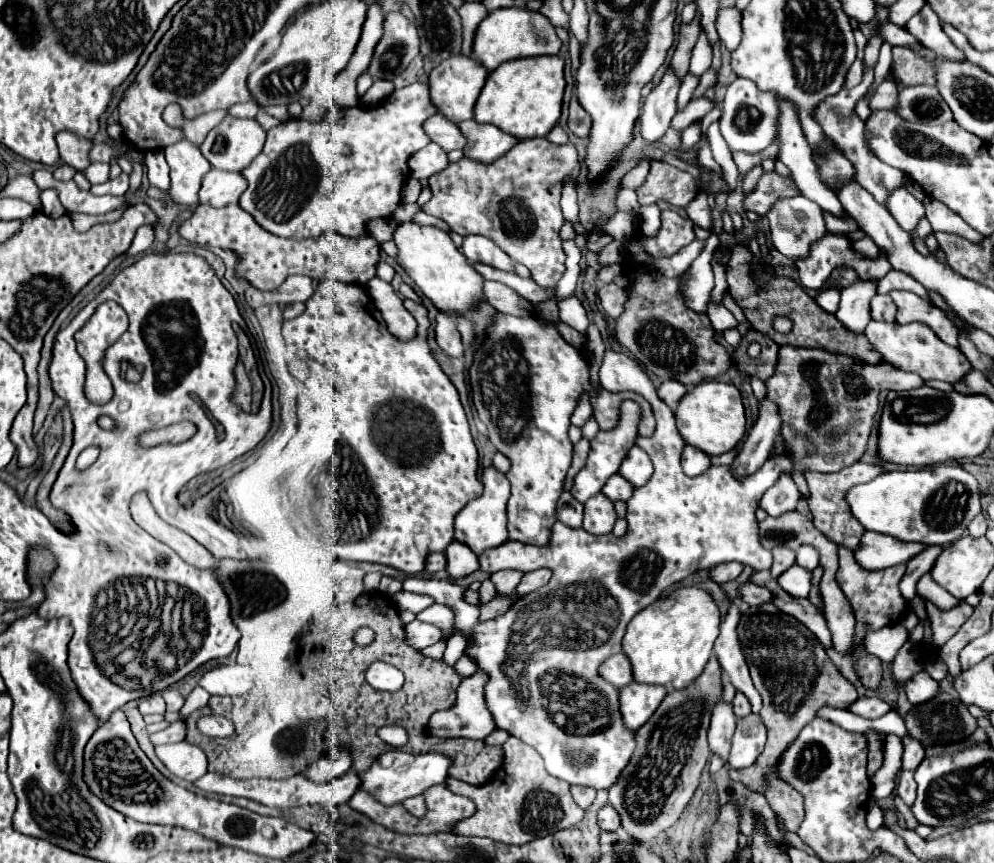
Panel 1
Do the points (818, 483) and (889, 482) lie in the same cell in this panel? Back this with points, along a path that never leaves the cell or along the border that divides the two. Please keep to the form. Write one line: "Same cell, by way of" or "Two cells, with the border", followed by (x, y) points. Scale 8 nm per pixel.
Two cells, with the border (866, 531), (861, 522), (853, 516), (850, 506), (846, 501), (846, 495), (851, 488), (859, 484), (866, 484), (883, 473)

